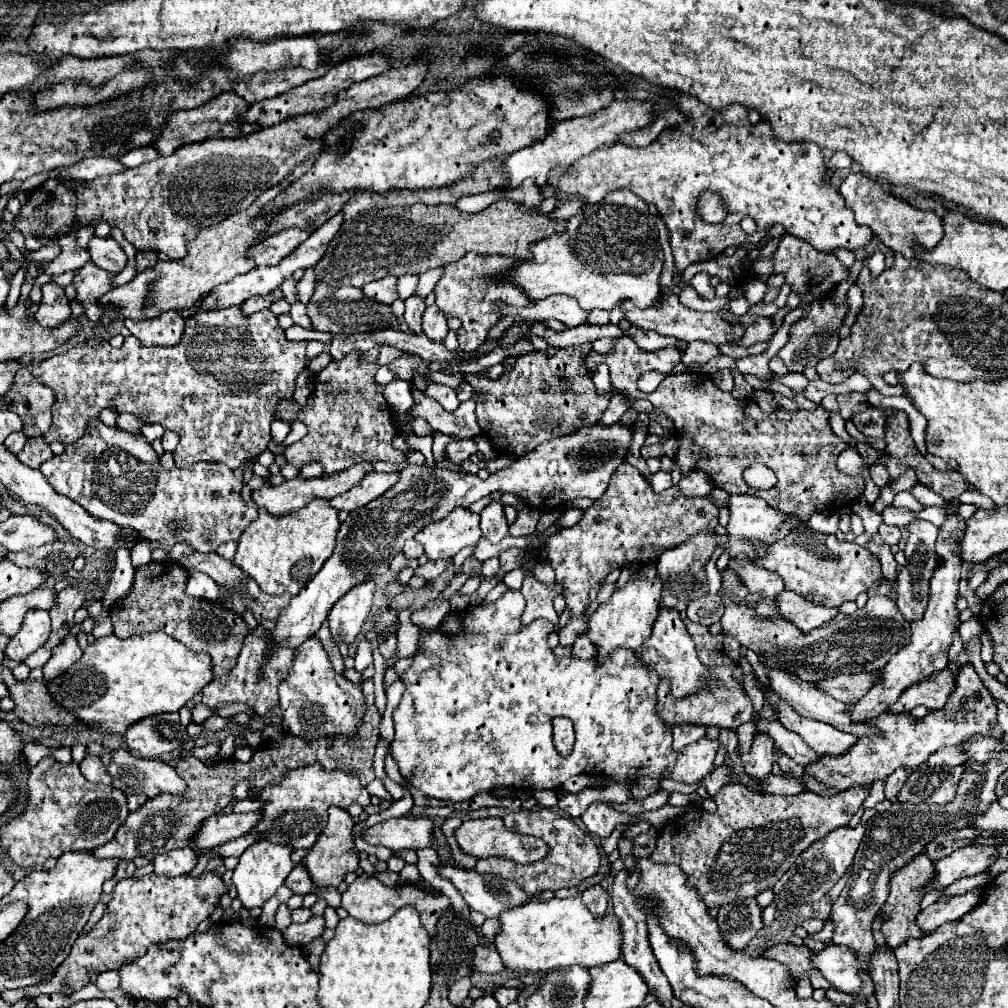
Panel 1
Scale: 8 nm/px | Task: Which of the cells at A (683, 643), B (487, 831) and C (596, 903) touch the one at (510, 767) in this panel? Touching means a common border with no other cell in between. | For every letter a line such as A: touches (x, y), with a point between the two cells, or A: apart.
A: touches (648, 669)
B: apart
C: apart

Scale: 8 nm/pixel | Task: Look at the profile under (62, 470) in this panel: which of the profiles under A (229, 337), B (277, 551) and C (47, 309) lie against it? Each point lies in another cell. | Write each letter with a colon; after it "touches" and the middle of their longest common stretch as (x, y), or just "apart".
A: touches (210, 462)
B: touches (248, 524)
C: apart

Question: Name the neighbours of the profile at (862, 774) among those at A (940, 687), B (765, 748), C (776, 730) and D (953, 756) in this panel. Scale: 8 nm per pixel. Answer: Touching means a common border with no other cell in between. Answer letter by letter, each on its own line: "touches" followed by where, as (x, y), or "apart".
A: touches (947, 697)
B: apart
C: touches (811, 762)
D: touches (938, 750)

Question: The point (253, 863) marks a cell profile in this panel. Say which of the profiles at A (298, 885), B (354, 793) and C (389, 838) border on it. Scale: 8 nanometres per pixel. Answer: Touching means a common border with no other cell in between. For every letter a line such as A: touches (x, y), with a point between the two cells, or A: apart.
A: touches (288, 874)
B: touches (277, 844)
C: apart

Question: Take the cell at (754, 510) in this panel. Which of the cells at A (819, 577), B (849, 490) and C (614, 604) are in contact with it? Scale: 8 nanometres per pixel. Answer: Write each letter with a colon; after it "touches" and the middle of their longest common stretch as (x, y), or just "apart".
A: touches (787, 533)
B: touches (763, 500)
C: apart

